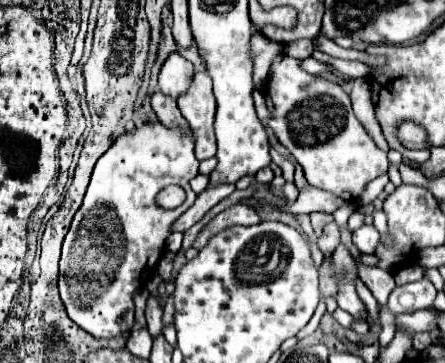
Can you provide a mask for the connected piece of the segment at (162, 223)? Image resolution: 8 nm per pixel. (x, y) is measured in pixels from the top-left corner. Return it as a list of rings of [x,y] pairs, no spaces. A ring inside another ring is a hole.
[[[152,120],[142,124],[140,128],[134,128],[132,132],[124,132],[124,136],[118,136],[114,144],[98,158],[84,202],[78,208],[70,230],[62,244],[62,258],[60,258],[60,296],[66,306],[68,316],[84,328],[94,338],[114,338],[118,334],[124,334],[134,324],[134,302],[132,294],[142,284],[142,278],[150,274],[150,266],[156,266],[164,246],[166,238],[170,236],[172,222],[186,212],[194,200],[196,194],[190,188],[190,178],[198,174],[198,160],[194,156],[194,134],[192,130],[184,128],[168,128],[160,120]],[[176,184],[184,188],[186,200],[182,206],[174,210],[162,210],[156,206],[156,194]]]

